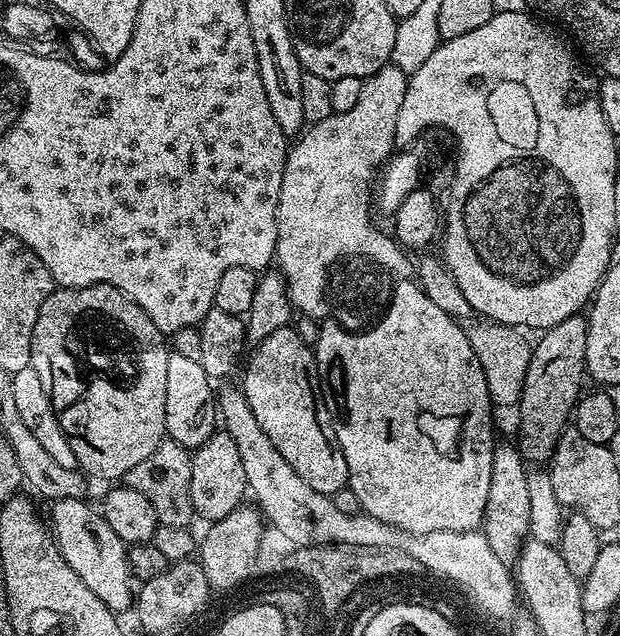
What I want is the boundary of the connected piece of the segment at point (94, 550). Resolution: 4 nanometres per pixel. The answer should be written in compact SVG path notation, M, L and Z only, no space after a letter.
M76 497L52 502L53 510L48 520L51 522L53 539L63 559L71 563L75 575L79 575L79 579L83 579L83 583L87 583L87 587L91 587L91 591L103 599L108 609L121 615L124 609L132 610L135 605L135 576L129 565L129 549L119 535L111 531L104 516L87 502Z

